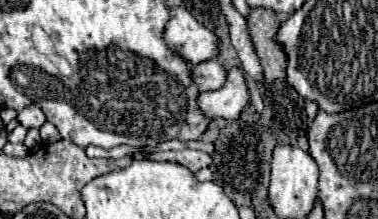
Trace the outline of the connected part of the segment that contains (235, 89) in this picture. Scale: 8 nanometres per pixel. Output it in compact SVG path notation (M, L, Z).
M239 69L227 73L227 81L221 89L197 95L197 107L207 119L237 119L247 101L247 85Z

